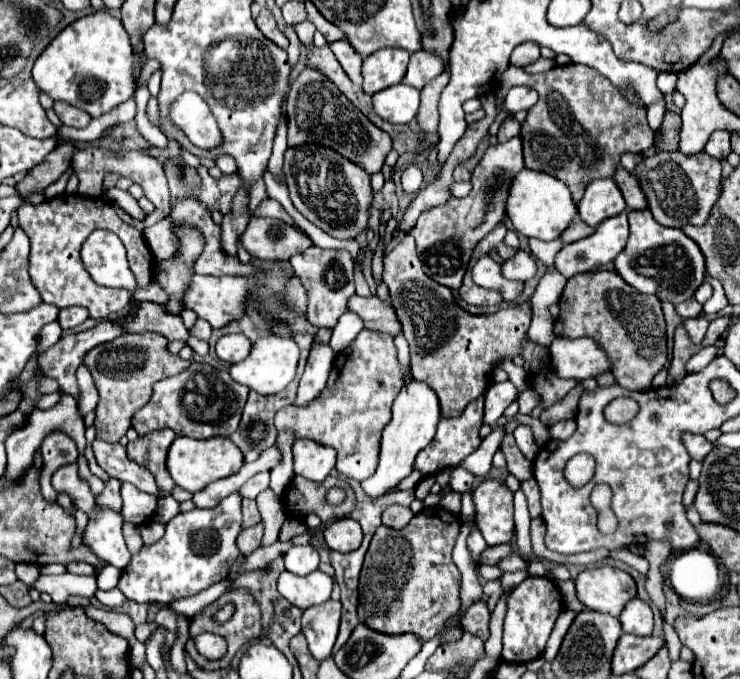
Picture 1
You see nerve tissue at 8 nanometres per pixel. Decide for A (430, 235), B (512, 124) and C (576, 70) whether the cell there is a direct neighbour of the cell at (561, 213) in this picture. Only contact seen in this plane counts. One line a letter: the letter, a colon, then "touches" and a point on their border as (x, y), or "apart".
A: touches (508, 189)
B: apart
C: touches (557, 179)

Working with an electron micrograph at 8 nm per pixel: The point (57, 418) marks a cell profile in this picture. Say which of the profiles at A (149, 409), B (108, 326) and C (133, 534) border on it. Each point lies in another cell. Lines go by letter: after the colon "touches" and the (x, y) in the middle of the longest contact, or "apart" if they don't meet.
A: apart
B: touches (69, 393)
C: apart

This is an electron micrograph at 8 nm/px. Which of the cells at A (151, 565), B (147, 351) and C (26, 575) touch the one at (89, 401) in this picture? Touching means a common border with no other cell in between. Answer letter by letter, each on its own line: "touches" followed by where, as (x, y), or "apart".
A: apart
B: touches (93, 383)
C: apart

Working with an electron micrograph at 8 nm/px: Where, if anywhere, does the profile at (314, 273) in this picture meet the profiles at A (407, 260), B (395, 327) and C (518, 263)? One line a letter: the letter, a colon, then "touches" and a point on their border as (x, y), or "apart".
A: apart
B: touches (347, 301)
C: apart

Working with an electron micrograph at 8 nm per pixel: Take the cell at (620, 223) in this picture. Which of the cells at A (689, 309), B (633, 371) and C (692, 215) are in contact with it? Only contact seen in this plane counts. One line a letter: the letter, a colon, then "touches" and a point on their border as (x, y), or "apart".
A: apart
B: touches (587, 271)
C: apart

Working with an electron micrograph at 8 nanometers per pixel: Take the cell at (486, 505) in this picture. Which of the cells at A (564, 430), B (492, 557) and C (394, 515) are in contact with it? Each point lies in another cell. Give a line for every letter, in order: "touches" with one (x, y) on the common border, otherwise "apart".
A: apart
B: touches (498, 545)
C: apart

